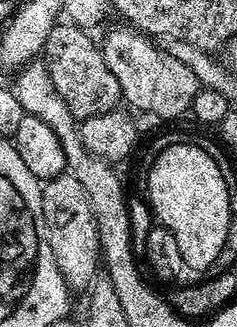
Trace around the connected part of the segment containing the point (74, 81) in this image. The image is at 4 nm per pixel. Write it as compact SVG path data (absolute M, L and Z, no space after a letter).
M67 21L57 22L50 29L50 37L46 37L42 61L48 67L50 81L54 81L54 89L58 89L58 97L66 103L66 109L78 121L98 117L100 113L110 113L121 106L122 96L118 80L110 73L110 65L106 65L104 52L91 39L85 28L77 27Z

